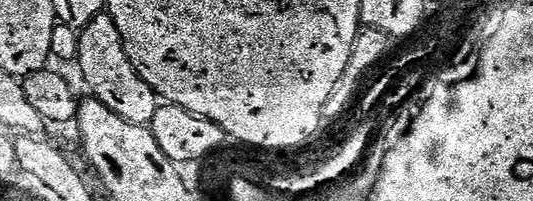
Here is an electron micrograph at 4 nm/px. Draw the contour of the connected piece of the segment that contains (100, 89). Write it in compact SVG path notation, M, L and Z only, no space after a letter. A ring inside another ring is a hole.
M112 16L97 17L85 29L79 30L79 35L78 73L82 81L84 77L85 83L88 84L88 89L92 92L89 94L100 100L110 111L114 111L114 115L122 115L122 119L135 125L151 126L154 115L160 110L161 98L156 96L150 83L146 83L146 79L138 75L124 46L122 31L118 31Z

